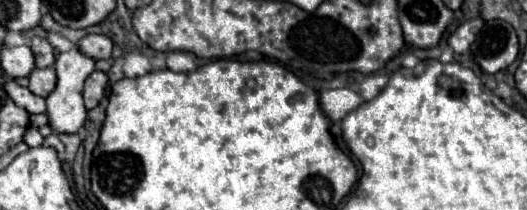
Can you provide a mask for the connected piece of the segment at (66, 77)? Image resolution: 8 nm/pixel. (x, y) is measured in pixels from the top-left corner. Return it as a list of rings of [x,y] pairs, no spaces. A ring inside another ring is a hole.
[[[77,44],[69,50],[69,52],[61,52],[57,56],[55,62],[55,70],[57,70],[57,88],[51,92],[51,96],[47,98],[47,116],[49,116],[49,124],[53,126],[55,132],[61,134],[73,134],[77,130],[83,128],[85,118],[87,118],[87,110],[83,106],[83,82],[87,80],[87,76],[91,72],[95,72],[95,60],[89,60],[89,56],[85,56]]]

